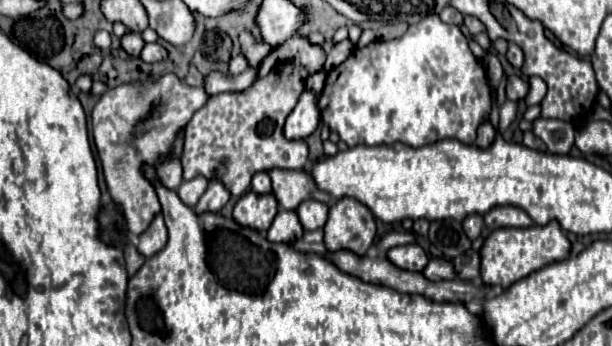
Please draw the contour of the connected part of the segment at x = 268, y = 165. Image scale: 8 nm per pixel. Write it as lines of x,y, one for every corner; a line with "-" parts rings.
292,36
292,38
288,38
286,42
282,42
280,46
272,48
272,52
260,62
260,66
258,66
258,76
256,76
256,80
254,80
252,86
248,86
248,88
242,90
242,92
226,92
226,94
210,96
210,100
192,116
192,120
188,122
186,132
184,132
184,150
182,150
182,170
184,170
182,176
184,176
184,180
190,180
190,178
194,178
194,176
198,176
198,174
202,174
202,176
208,178
208,176
212,176
212,172
216,172
218,176
224,176
224,180
228,180
228,188
232,188
232,194
238,198
238,196
242,196
242,194
250,188
250,180
252,180
252,176
258,174
258,172
270,172
270,170
274,170
274,168
282,168
282,170
300,170
300,168
304,168
304,164
308,164
308,146
306,146
304,140
288,140
288,138
284,136
284,120
286,120
286,116
292,112
292,108
296,106
300,94
306,90
306,80
308,80
308,76
320,72
322,66
324,66
324,60
326,60
326,50
324,50
320,44
312,44
306,36

